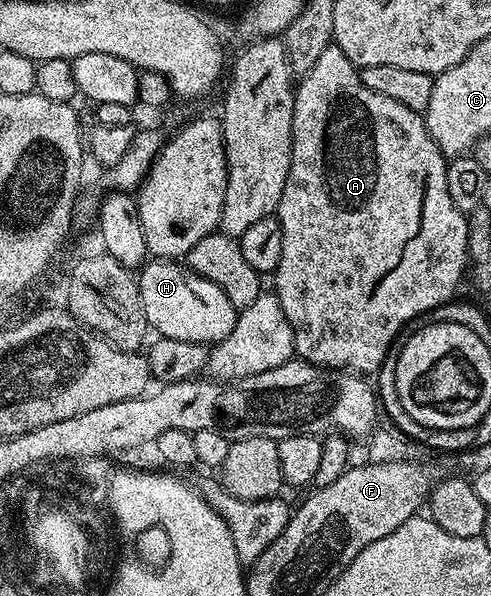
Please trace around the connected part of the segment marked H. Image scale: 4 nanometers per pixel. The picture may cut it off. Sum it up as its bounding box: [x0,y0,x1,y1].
[137,262,237,345]

